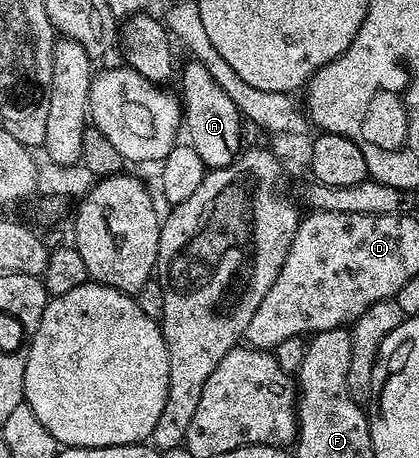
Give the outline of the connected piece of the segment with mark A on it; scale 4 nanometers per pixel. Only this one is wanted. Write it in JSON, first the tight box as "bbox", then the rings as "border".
{"bbox":[179,58,242,169],"border":[[[193,58],[188,62],[180,76],[181,93],[179,92],[182,97],[182,124],[186,129],[187,143],[192,144],[194,150],[198,150],[205,169],[225,168],[233,164],[242,151],[240,111],[238,106],[234,106],[234,102],[230,102],[230,94],[226,94],[226,90],[222,90],[222,86],[214,82],[214,74],[210,74],[204,64]]]}

